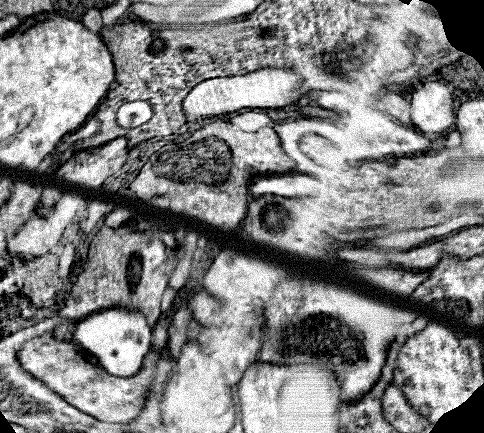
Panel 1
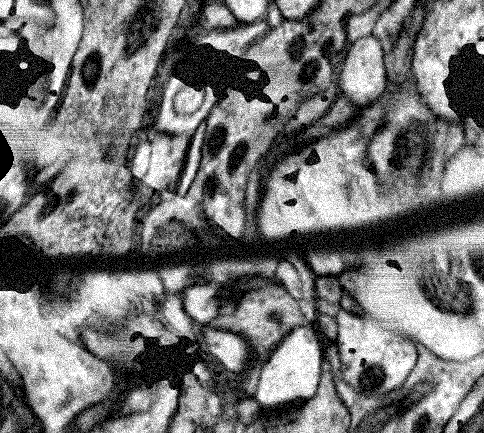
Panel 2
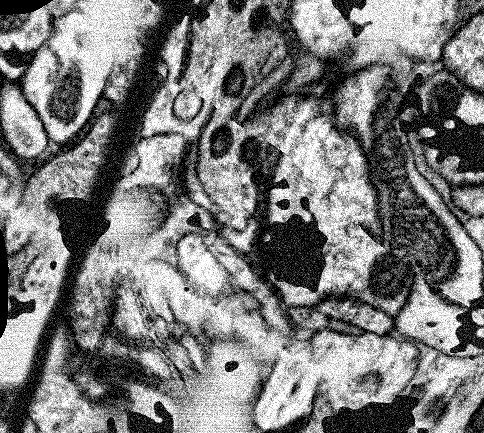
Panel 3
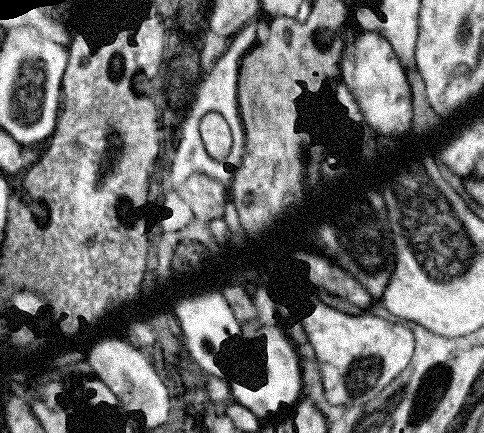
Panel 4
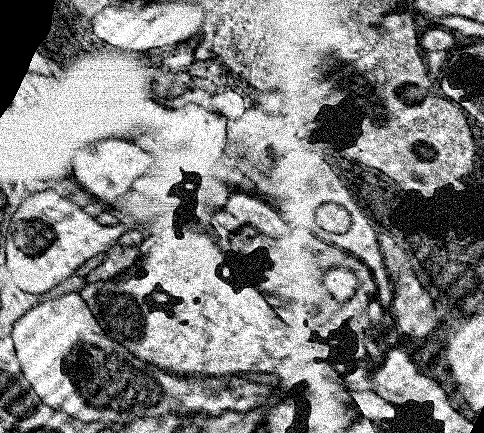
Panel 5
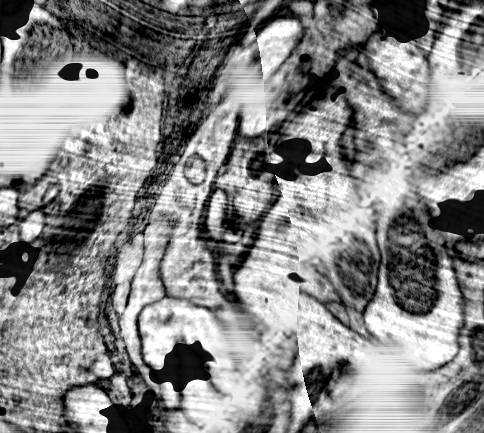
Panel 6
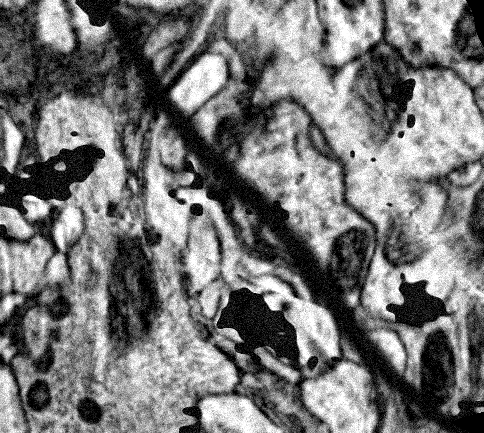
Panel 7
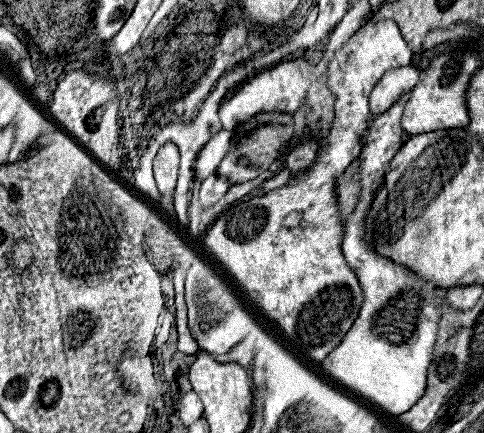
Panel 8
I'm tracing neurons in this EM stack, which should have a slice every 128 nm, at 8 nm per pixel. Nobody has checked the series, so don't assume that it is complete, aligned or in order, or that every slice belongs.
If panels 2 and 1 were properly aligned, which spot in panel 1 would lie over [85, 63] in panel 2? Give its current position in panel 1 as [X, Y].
[268, 22]

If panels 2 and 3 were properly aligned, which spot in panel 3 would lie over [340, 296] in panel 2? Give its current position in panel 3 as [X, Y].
[322, 319]

